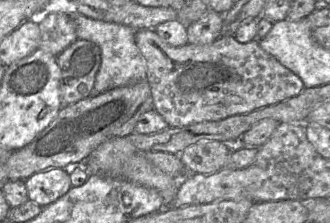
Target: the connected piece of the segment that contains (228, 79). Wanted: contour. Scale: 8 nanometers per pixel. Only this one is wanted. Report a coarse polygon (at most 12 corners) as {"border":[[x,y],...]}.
{"border":[[257,40],[135,42],[170,128],[294,97],[300,77]]}

